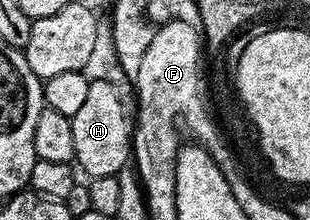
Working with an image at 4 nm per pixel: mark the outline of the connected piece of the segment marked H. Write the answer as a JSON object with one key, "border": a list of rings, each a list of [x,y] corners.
{"border":[[[107,79],[91,80],[86,101],[70,122],[74,161],[81,172],[82,169],[86,172],[87,178],[117,175],[127,168],[132,157],[132,121],[123,114],[112,83]]]}

